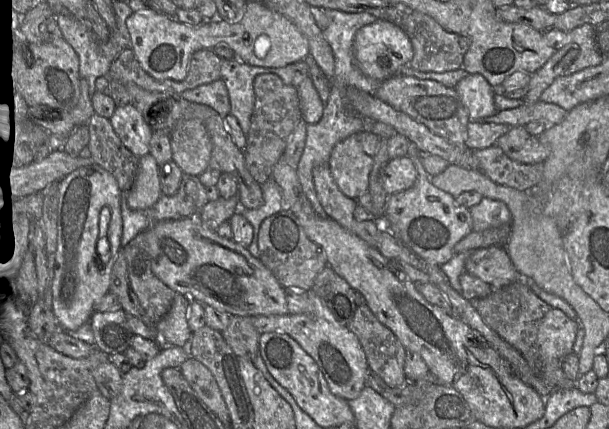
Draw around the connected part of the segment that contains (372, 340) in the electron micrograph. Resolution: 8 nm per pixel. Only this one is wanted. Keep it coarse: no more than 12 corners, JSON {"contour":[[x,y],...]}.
{"contour":[[367,305],[347,327],[370,370],[392,387],[409,382],[406,348]]}

